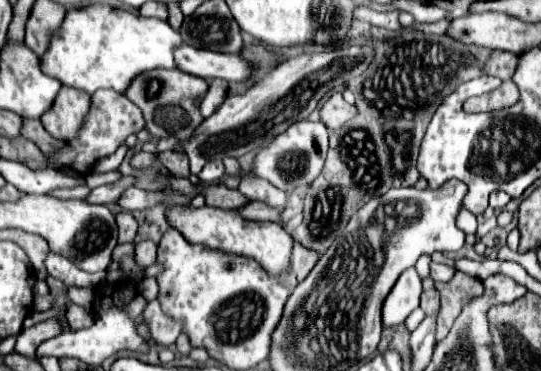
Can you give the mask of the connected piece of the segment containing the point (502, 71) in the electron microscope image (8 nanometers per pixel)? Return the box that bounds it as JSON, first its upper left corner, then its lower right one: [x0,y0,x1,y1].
[482,50,520,80]

